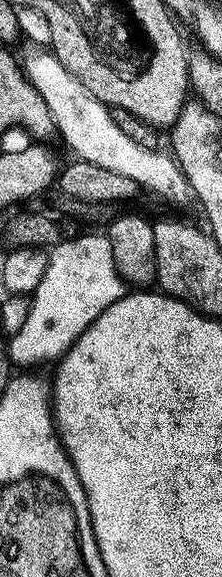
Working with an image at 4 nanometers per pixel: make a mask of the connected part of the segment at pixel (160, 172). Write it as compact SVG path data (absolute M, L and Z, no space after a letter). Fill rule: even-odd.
M35 51L25 61L25 72L28 80L49 103L49 111L55 120L58 136L76 154L78 160L88 161L97 167L105 167L105 171L113 171L113 175L125 175L125 179L133 179L142 190L156 193L164 197L171 205L180 205L187 209L195 205L197 198L189 179L182 171L170 152L158 153L139 141L134 141L121 126L115 122L116 114L108 106L103 105L57 60L54 52Z

